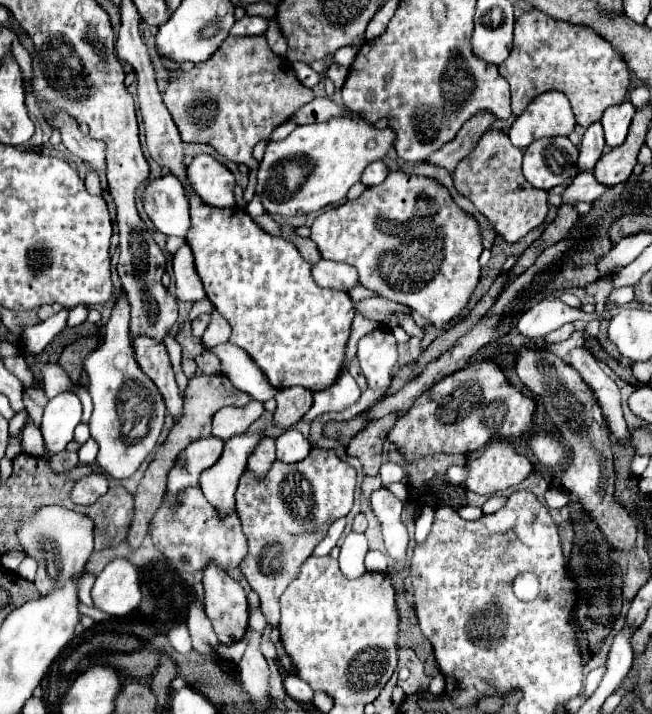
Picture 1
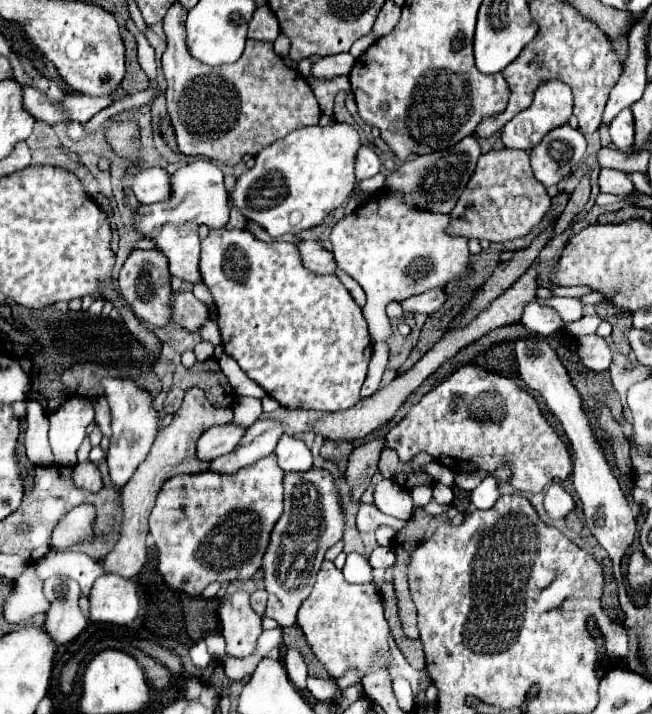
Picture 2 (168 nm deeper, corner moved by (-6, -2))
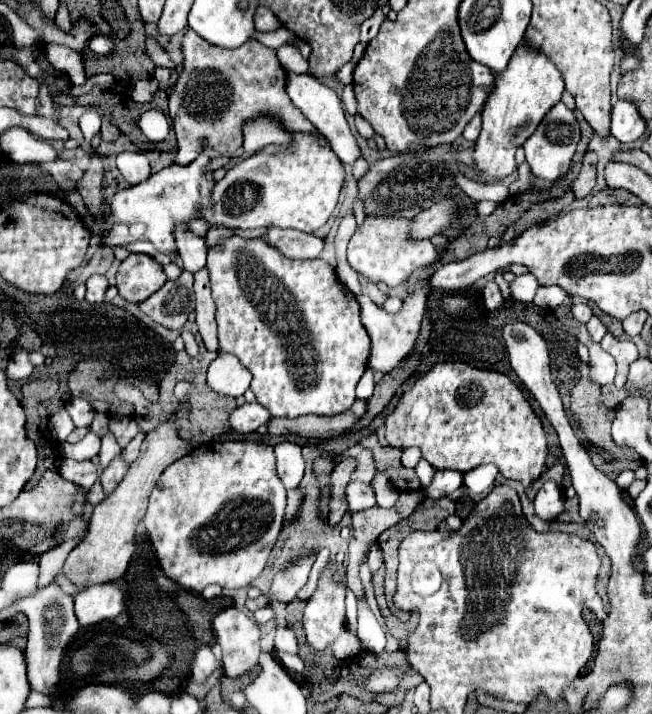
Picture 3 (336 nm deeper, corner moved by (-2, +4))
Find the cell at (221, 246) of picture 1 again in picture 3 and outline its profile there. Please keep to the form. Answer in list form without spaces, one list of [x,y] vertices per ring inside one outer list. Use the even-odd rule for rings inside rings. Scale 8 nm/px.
[[[229,237],[221,245],[209,249],[207,255],[207,269],[211,275],[211,289],[213,289],[213,299],[217,303],[217,325],[219,325],[219,353],[233,353],[241,363],[253,373],[251,381],[251,391],[255,393],[257,401],[263,403],[273,417],[299,417],[307,413],[315,415],[337,415],[347,411],[353,401],[355,401],[355,385],[361,379],[361,375],[367,369],[367,359],[369,359],[369,335],[365,327],[361,325],[359,319],[359,303],[355,295],[337,279],[335,269],[327,265],[321,259],[287,259],[275,251],[275,247],[267,247],[263,239],[241,239],[241,237]]]

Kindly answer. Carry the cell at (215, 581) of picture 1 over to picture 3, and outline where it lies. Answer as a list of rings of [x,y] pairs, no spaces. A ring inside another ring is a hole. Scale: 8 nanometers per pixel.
[[[237,607],[223,609],[213,619],[213,633],[223,651],[227,677],[239,677],[259,663],[259,625]]]

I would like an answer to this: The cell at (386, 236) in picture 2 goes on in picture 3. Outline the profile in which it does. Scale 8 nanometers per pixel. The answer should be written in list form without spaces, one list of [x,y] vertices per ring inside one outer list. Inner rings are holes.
[[[365,217],[365,223],[355,231],[353,239],[349,241],[347,259],[349,265],[357,271],[367,275],[373,283],[387,283],[389,287],[397,287],[407,281],[415,271],[423,269],[425,265],[435,259],[437,249],[429,239],[413,241],[407,239],[407,219],[383,219],[383,217]]]

